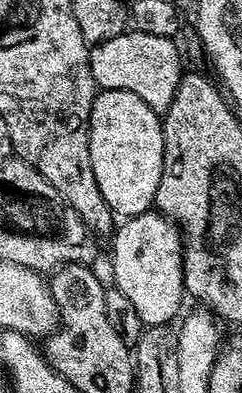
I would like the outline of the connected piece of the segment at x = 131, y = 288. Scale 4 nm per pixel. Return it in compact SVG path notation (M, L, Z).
M157 209L131 215L122 228L117 228L114 239L114 279L117 290L132 301L136 313L146 327L160 327L169 324L170 318L182 307L182 295L187 294L186 272L184 270L184 236L179 224Z

